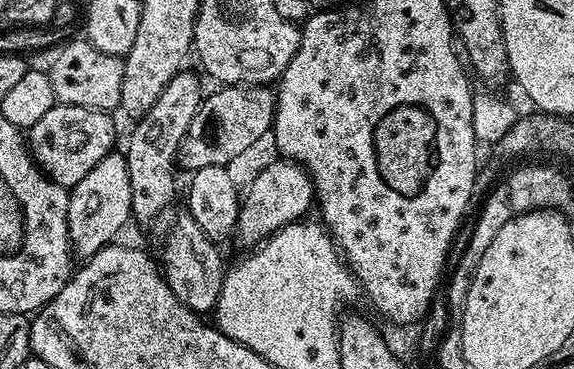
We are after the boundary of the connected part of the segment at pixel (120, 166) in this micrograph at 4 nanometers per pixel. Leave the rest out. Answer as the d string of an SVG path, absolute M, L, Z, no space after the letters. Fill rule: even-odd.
M118 153L105 155L103 161L83 177L67 195L69 201L69 242L74 248L81 247L82 256L88 257L94 255L100 247L110 246L113 239L125 227L125 222L130 222L132 211L132 193L131 177L128 176L128 167L126 156Z

